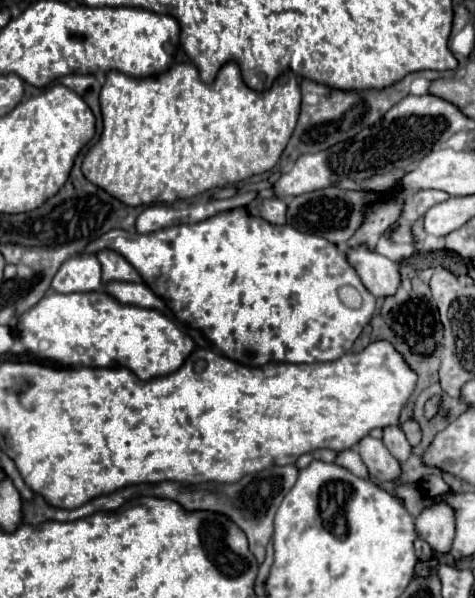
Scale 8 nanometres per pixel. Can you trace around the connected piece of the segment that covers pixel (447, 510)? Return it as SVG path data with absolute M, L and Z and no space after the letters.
M447 502L429 504L415 518L415 530L431 544L435 552L449 552L455 536L455 510Z

